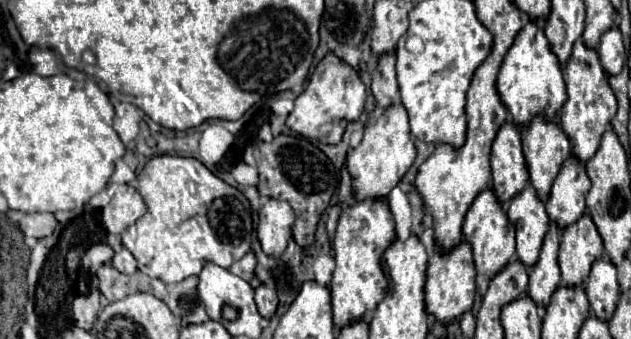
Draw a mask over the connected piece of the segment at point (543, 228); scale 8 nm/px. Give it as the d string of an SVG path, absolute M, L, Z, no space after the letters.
M527 185L517 197L511 199L507 217L515 225L517 233L517 259L525 267L533 267L539 259L543 237L549 231L545 203L537 197L535 189Z

